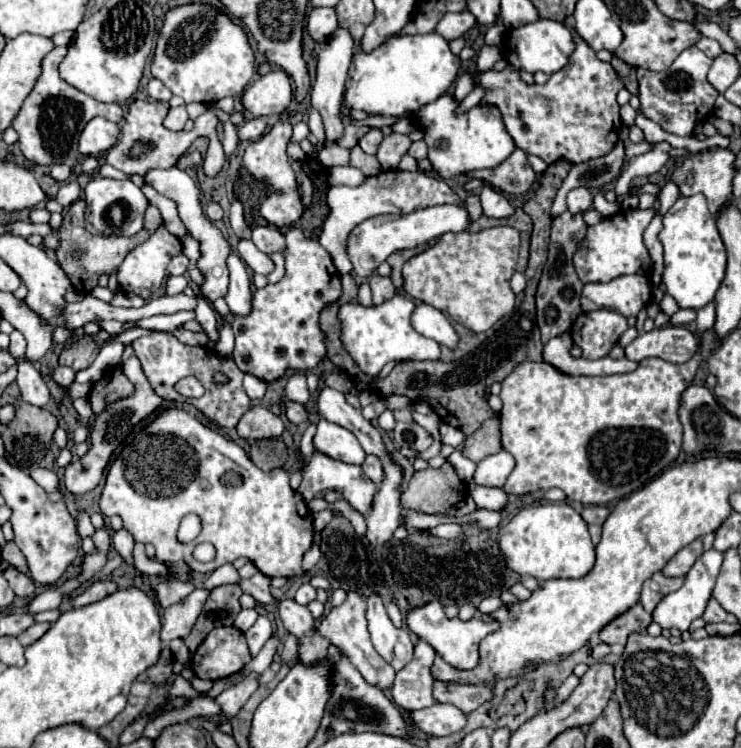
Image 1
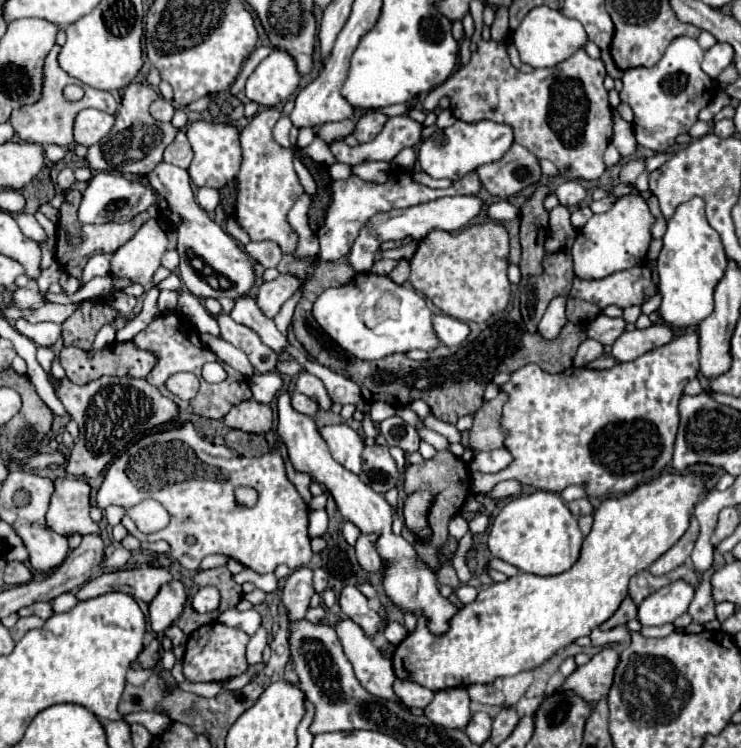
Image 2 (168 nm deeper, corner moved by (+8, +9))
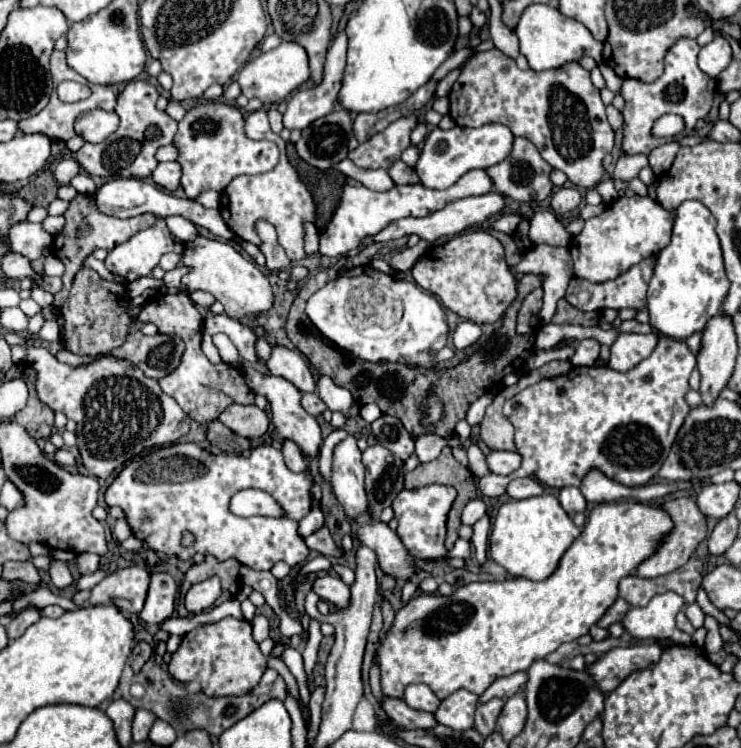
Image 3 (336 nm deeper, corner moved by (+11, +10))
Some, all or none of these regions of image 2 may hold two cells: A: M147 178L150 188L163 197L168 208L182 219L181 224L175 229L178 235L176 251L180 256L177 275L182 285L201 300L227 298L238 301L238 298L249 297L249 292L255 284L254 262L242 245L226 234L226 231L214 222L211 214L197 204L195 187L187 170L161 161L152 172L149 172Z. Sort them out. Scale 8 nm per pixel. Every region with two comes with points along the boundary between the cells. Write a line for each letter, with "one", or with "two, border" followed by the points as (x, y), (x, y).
A: one

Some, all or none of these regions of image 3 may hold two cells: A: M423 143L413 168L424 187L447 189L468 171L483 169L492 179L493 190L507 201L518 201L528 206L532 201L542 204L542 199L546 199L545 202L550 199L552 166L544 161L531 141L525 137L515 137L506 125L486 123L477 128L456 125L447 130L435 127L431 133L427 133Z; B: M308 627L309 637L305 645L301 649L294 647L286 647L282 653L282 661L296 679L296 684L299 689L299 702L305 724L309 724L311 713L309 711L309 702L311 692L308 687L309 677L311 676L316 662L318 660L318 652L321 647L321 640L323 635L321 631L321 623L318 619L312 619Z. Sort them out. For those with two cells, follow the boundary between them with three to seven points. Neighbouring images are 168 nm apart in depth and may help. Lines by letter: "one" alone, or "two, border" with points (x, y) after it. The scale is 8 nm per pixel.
A: two, border (515, 137), (509, 153), (502, 160), (484, 169)
B: two, border (301, 648), (303, 669), (308, 678)

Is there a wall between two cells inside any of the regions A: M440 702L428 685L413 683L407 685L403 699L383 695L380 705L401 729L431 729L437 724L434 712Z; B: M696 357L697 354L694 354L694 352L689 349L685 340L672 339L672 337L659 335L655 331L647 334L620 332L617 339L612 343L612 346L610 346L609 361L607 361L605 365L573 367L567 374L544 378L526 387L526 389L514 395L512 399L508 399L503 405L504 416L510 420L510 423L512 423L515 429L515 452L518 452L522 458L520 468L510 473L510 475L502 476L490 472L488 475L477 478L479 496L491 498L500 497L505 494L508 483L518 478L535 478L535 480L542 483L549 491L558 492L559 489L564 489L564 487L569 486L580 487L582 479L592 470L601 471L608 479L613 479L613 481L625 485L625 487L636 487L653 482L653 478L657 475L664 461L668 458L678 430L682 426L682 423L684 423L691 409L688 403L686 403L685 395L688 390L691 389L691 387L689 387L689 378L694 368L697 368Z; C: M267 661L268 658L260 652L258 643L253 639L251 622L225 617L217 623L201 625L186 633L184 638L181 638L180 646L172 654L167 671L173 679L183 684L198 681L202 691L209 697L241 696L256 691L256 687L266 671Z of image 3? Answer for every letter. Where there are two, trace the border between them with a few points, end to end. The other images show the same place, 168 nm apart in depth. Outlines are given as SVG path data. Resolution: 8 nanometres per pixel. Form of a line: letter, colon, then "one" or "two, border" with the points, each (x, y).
A: two, border (403, 699), (410, 707), (426, 710), (433, 714)
B: two, border (660, 335), (651, 353), (627, 370), (615, 370), (606, 363)
C: one

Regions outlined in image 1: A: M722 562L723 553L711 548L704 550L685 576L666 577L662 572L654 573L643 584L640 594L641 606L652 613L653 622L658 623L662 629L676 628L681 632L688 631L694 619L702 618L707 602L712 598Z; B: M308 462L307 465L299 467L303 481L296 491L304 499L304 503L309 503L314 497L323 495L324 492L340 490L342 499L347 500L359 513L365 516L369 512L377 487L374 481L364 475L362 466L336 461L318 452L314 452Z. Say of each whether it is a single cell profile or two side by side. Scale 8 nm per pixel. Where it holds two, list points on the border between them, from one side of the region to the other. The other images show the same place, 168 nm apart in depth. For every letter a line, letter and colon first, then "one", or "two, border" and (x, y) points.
A: two, border (684, 576), (682, 584), (669, 592), (654, 607), (652, 612)
B: one

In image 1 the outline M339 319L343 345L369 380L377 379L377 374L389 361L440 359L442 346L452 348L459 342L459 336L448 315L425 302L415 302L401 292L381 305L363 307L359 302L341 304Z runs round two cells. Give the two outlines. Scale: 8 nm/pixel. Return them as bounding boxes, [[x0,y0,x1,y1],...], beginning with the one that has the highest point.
[[339,292,440,380],[410,302,459,347]]

